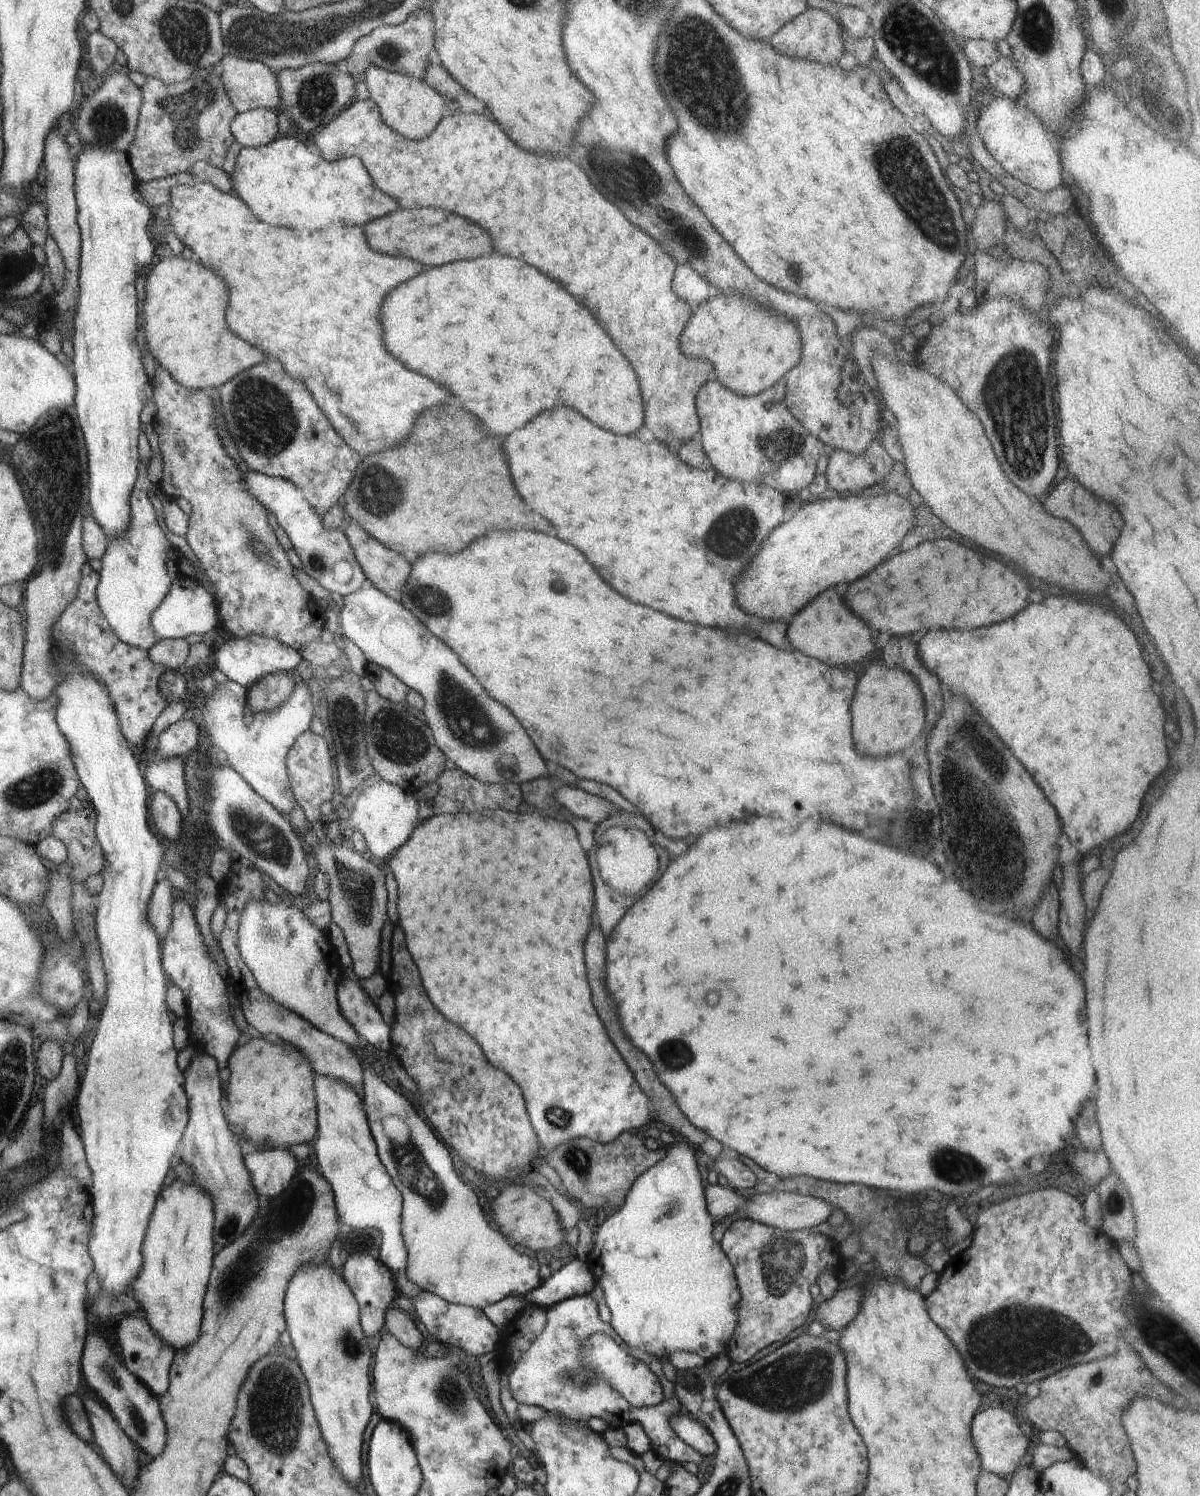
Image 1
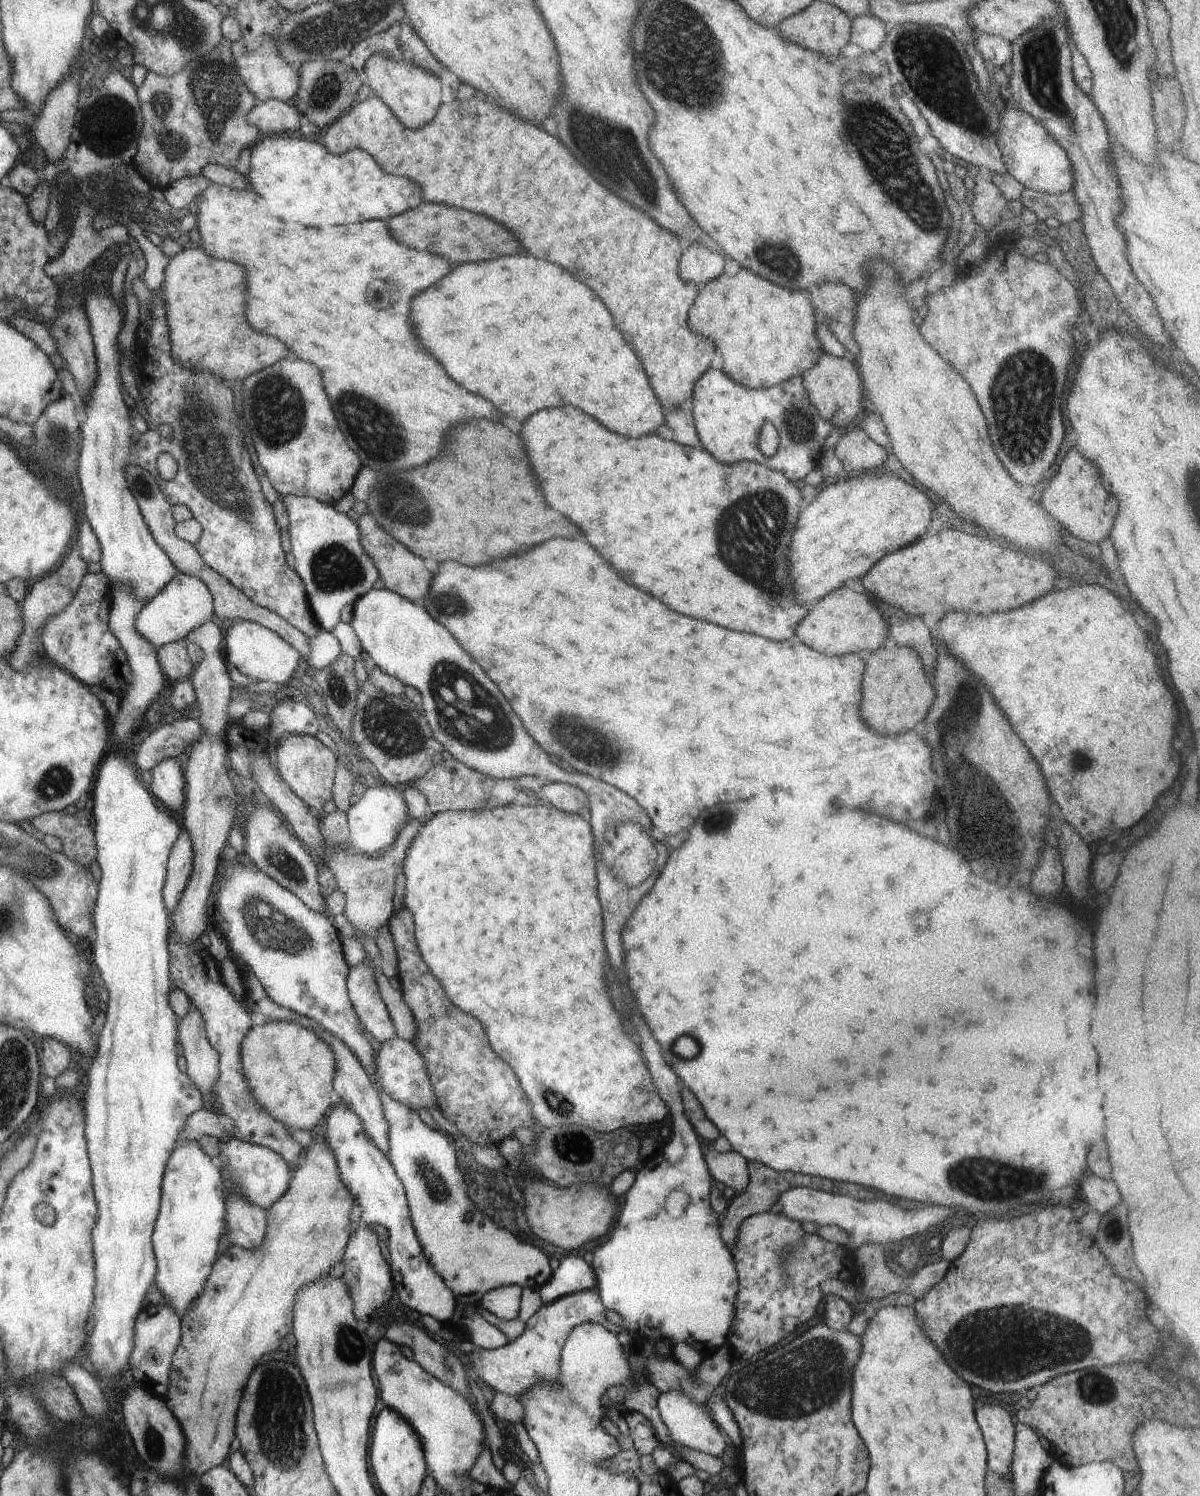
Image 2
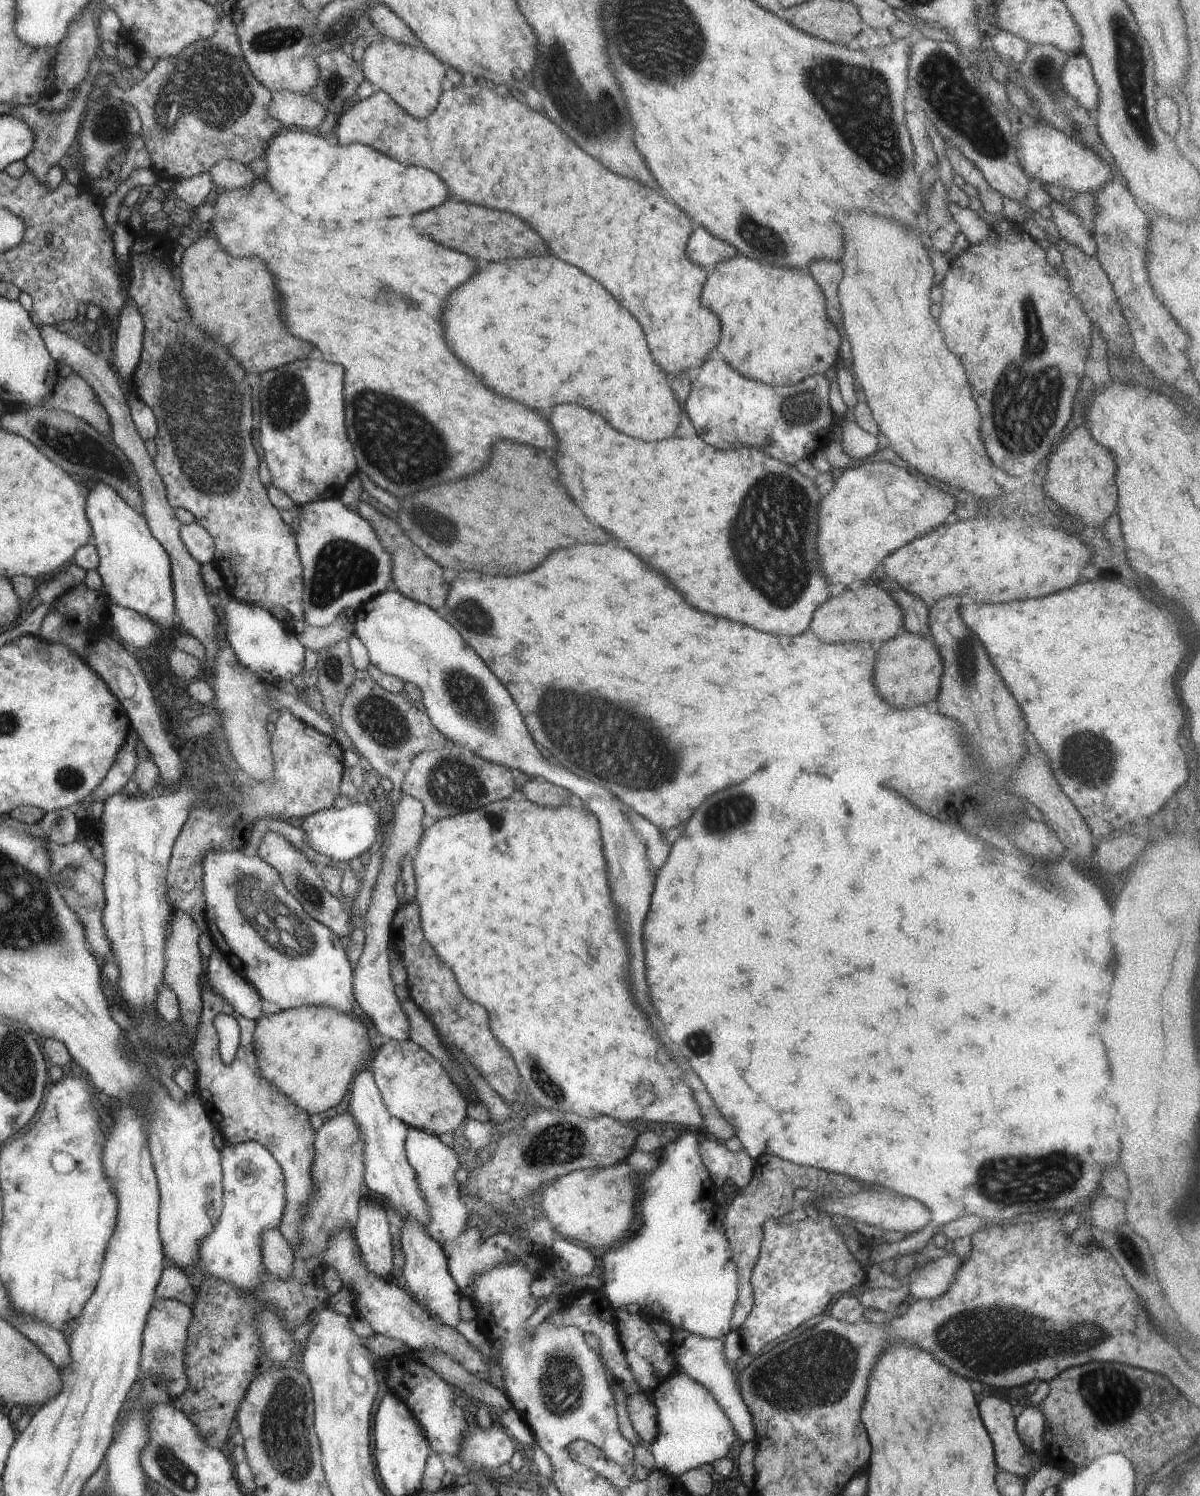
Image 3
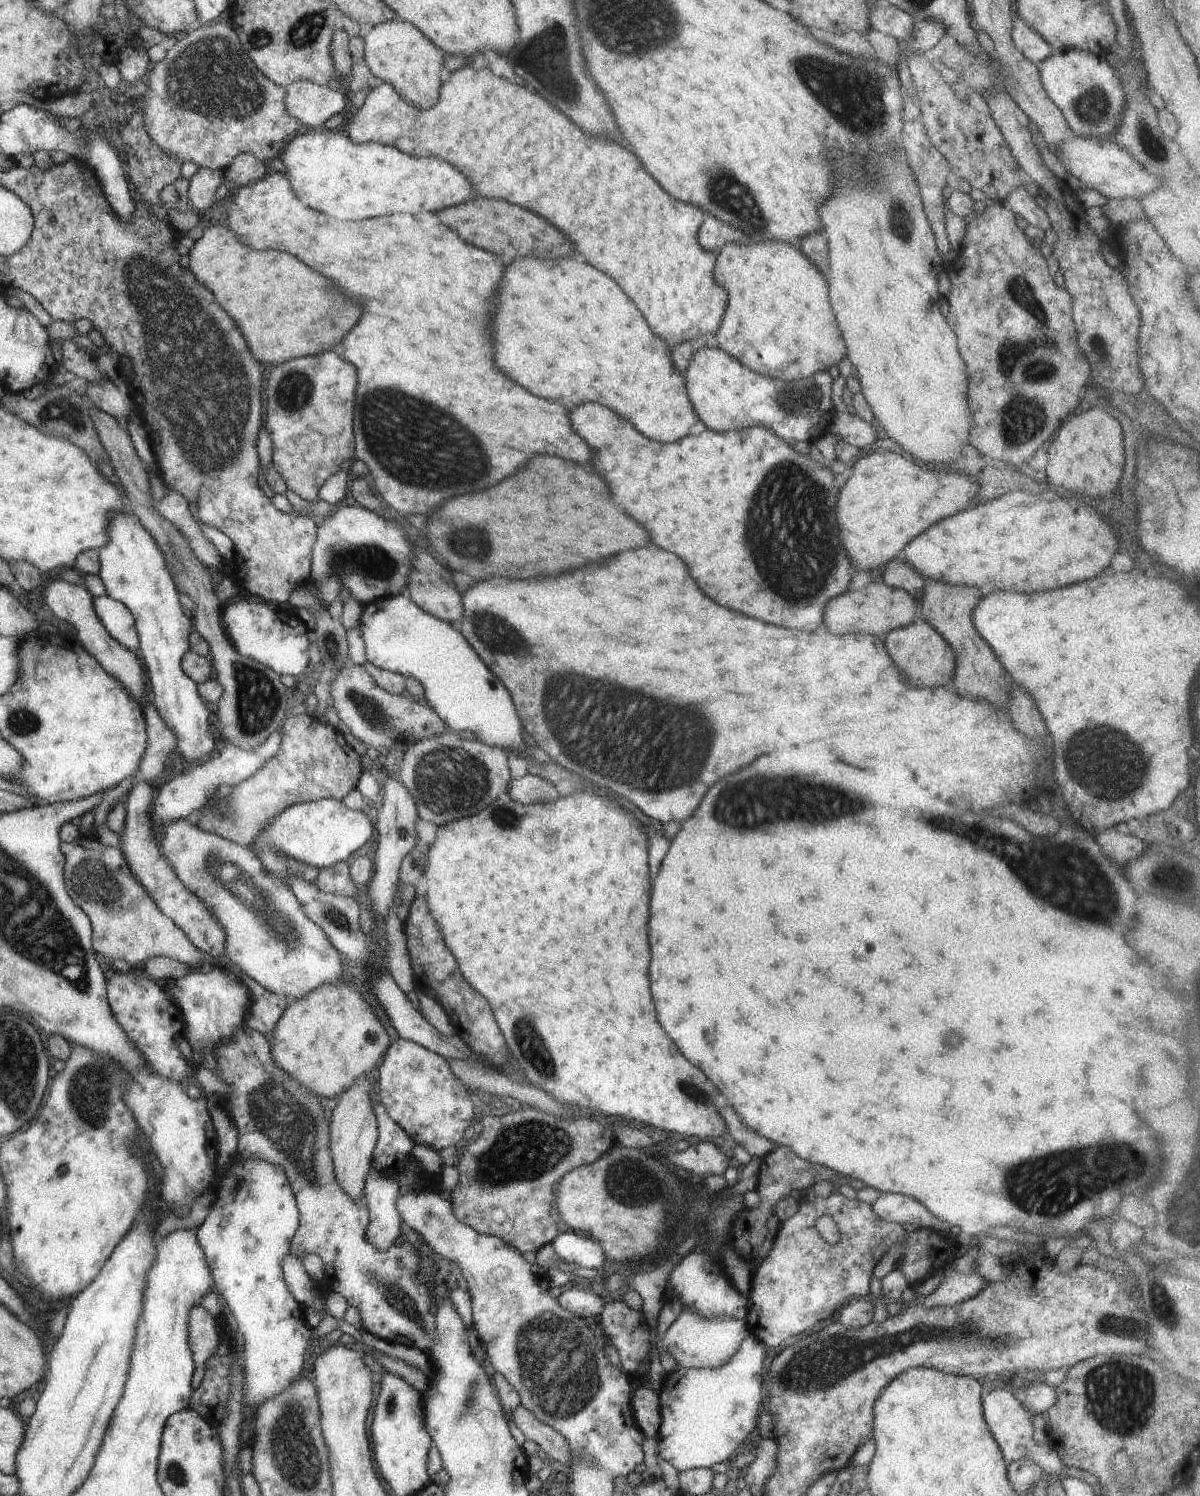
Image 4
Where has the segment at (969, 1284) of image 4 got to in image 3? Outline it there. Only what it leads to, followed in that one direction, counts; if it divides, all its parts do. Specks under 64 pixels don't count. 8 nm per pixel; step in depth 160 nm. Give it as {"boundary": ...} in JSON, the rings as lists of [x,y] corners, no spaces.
{"boundary":[[[945,1255],[910,1271],[900,1281],[908,1285],[909,1300],[933,1299],[944,1294],[949,1284],[956,1280],[954,1273],[961,1264],[956,1255]]]}

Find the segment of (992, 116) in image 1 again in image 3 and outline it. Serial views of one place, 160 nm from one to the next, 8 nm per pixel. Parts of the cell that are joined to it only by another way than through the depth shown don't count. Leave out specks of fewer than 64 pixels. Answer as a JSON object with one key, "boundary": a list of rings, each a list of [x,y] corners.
{"boundary":[[[1037,123],[1023,127],[1018,132],[1016,141],[1020,168],[1030,182],[1032,179],[1040,180],[1041,187],[1050,184],[1069,188],[1076,193],[1090,193],[1113,179],[1109,167],[1091,148],[1068,138],[1062,131],[1048,124]]]}

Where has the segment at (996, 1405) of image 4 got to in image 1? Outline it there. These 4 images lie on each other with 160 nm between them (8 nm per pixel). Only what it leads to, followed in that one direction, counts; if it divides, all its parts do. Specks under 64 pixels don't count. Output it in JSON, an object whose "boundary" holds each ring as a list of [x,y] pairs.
{"boundary":[[[988,1408],[984,1412],[978,1412],[978,1416],[974,1418],[974,1424],[972,1424],[972,1442],[982,1458],[982,1468],[1007,1479],[1022,1466],[1024,1461],[1028,1460],[1032,1450],[1038,1444],[1048,1444],[1048,1446],[1056,1446],[1056,1448],[1067,1446],[1066,1439],[1055,1430],[1037,1431],[1034,1438],[1029,1439],[1016,1423],[1014,1416],[1002,1408]]]}

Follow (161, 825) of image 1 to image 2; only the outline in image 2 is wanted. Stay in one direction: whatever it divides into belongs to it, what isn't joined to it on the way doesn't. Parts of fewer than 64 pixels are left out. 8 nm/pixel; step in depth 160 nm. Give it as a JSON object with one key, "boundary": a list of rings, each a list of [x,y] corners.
{"boundary":[[[178,758],[164,759],[152,770],[152,783],[150,789],[165,806],[164,809],[176,810],[182,808],[185,800],[184,767],[178,764]]]}

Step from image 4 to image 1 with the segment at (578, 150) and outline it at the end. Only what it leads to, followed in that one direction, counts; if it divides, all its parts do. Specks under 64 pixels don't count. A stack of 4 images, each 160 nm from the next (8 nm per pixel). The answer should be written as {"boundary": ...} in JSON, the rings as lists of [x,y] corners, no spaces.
{"boundary":[[[368,98],[363,100],[353,100],[337,117],[334,117],[332,121],[328,121],[326,124],[317,129],[314,133],[315,145],[320,150],[320,156],[326,158],[326,160],[338,160],[338,158],[344,158],[344,156],[358,156],[370,178],[374,180],[374,184],[378,186],[378,190],[382,190],[384,194],[390,194],[390,198],[394,198],[402,208],[424,208],[424,206],[432,206],[432,208],[440,208],[440,210],[446,210],[446,212],[452,212],[452,214],[458,214],[478,226],[482,226],[484,230],[490,232],[490,238],[492,238],[492,244],[494,244],[494,250],[504,254],[504,256],[514,256],[518,260],[524,260],[526,264],[542,270],[542,274],[546,274],[548,278],[560,282],[572,296],[576,296],[582,304],[588,304],[586,308],[590,310],[590,314],[594,314],[594,318],[598,318],[600,326],[604,330],[608,330],[608,334],[612,336],[614,344],[618,346],[618,350],[626,356],[626,360],[632,364],[636,376],[638,376],[638,382],[640,382],[640,390],[642,390],[642,404],[644,404],[644,426],[656,436],[656,440],[664,442],[664,444],[670,444],[670,436],[674,436],[676,440],[680,442],[686,442],[690,440],[696,432],[698,432],[698,416],[696,416],[696,408],[694,408],[694,398],[696,398],[696,392],[702,388],[702,384],[706,384],[708,376],[712,374],[712,365],[708,364],[705,360],[696,360],[696,358],[686,358],[682,352],[680,352],[680,334],[685,330],[684,326],[688,324],[691,313],[691,306],[679,299],[674,292],[672,292],[673,274],[675,273],[678,264],[674,262],[673,258],[668,256],[667,252],[660,250],[660,246],[648,236],[644,234],[642,230],[638,230],[636,226],[632,226],[624,214],[612,204],[608,202],[606,198],[602,198],[602,194],[592,186],[592,182],[588,178],[584,178],[584,172],[574,164],[570,162],[568,158],[554,158],[554,156],[538,156],[538,154],[530,154],[530,152],[524,152],[522,148],[518,148],[502,130],[496,122],[488,120],[486,116],[478,116],[476,113],[466,114],[462,111],[458,111],[457,108],[453,108],[453,112],[446,114],[442,120],[436,126],[436,130],[432,132],[430,138],[422,140],[422,142],[410,142],[406,138],[402,138],[401,134],[398,134],[395,130],[390,130],[389,126],[384,124],[382,117],[380,116],[376,103]]]}

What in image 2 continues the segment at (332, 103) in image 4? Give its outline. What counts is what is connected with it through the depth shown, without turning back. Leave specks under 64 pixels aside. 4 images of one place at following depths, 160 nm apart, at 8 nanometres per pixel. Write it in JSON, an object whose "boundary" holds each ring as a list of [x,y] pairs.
{"boundary":[[[272,99],[258,103],[250,110],[247,121],[258,132],[270,136],[295,135],[299,130],[301,112],[290,102]]]}

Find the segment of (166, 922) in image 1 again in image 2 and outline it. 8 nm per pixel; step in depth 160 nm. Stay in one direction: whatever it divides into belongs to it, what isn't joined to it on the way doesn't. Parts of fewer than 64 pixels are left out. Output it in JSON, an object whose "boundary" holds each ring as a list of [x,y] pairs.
{"boundary":[[[185,827],[180,831],[167,862],[167,877],[162,889],[166,910],[172,914],[181,901],[192,867],[193,846]]]}

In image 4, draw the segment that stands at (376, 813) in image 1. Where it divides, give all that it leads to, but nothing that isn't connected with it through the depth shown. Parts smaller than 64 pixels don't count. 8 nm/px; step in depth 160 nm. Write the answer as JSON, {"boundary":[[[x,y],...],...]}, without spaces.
{"boundary":[[[322,799],[309,803],[296,803],[282,811],[271,823],[255,837],[252,850],[270,845],[295,861],[323,869],[340,861],[346,861],[352,852],[361,850],[369,842],[372,823],[363,810],[350,809],[342,801]]]}

